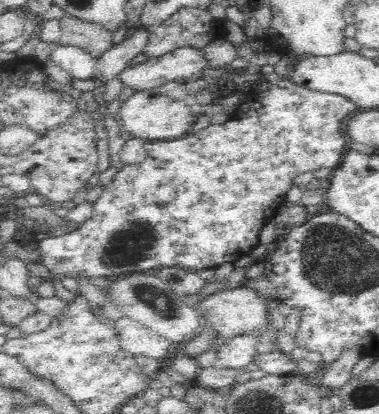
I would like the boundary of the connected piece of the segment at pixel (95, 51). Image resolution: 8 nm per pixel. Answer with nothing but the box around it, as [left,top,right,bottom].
[59,17,115,58]

